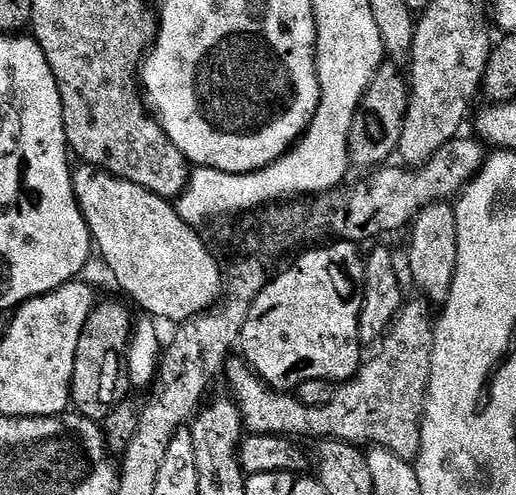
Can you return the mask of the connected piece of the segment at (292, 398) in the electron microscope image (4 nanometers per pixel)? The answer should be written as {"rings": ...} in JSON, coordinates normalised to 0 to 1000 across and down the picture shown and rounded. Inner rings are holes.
{"rings":[[[810,604],[812,608],[791,606],[783,614],[781,622],[773,626],[773,634],[766,640],[766,651],[758,655],[758,665],[750,673],[750,679],[734,691],[731,703],[725,707],[727,713],[709,723],[698,735],[692,760],[671,772],[651,792],[645,814],[638,814],[638,822],[591,822],[591,814],[579,810],[578,800],[566,798],[556,790],[543,790],[539,786],[529,786],[525,780],[517,778],[510,768],[500,762],[494,747],[479,735],[477,727],[457,725],[442,727],[436,739],[436,762],[440,754],[440,778],[448,788],[444,788],[446,800],[452,804],[457,822],[463,826],[465,840],[471,842],[471,857],[475,861],[477,873],[481,877],[492,879],[496,875],[529,875],[535,879],[554,879],[564,887],[581,887],[579,883],[610,883],[609,887],[640,887],[643,891],[676,891],[682,899],[694,903],[733,903],[738,907],[758,907],[762,919],[769,919],[777,927],[787,931],[802,933],[812,921],[816,911],[816,879],[820,877],[820,820],[828,814],[828,784],[835,772],[835,743],[839,741],[839,701],[843,699],[843,661],[845,651],[839,646],[839,632],[835,640],[837,618],[829,614],[826,606]]]}

